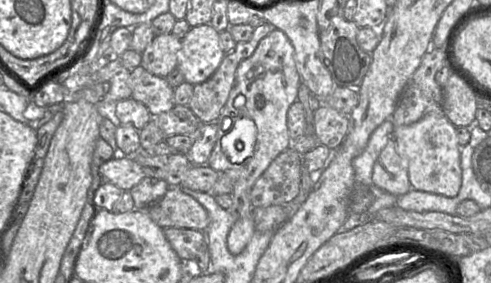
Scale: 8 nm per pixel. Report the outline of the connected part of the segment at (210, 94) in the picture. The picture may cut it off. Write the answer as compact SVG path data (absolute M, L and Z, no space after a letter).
M267 21L255 27L249 40L237 42L235 49L225 54L210 78L194 85L188 107L202 124L217 121L234 86L238 65L253 54L259 41L273 29L275 27Z

